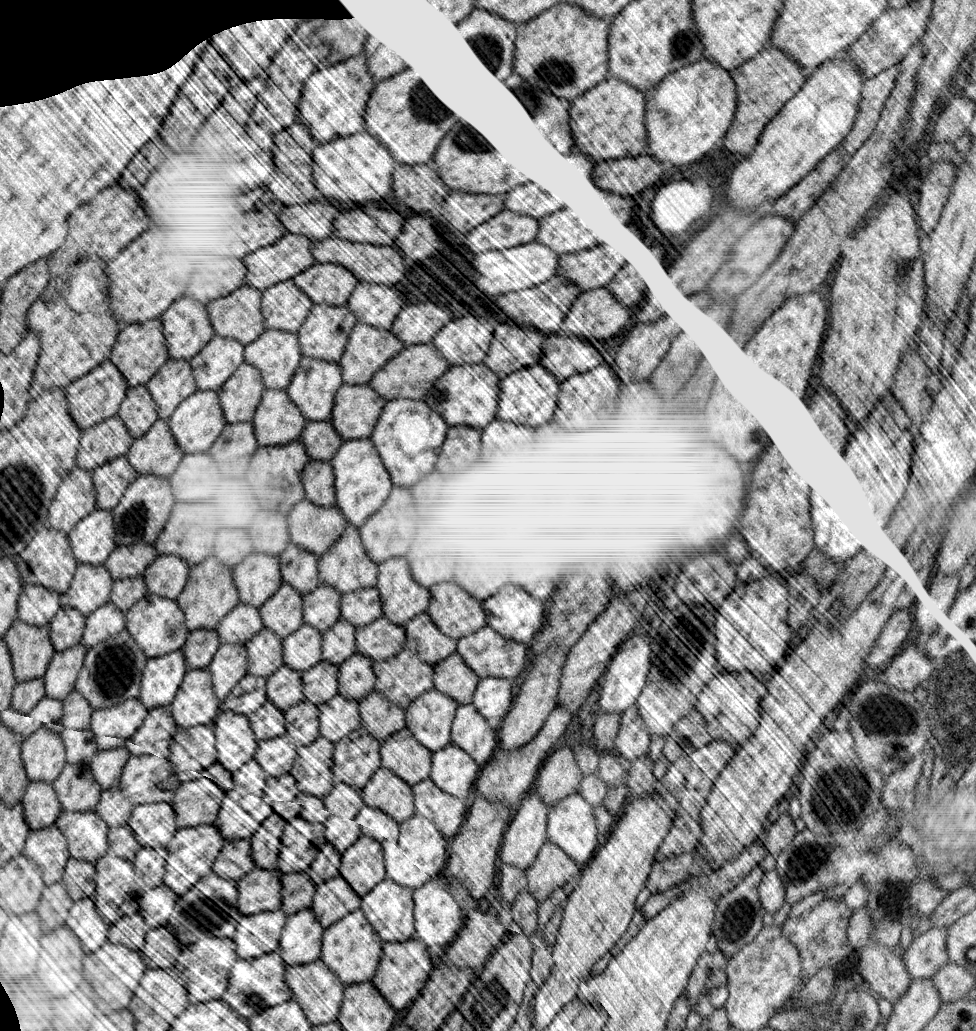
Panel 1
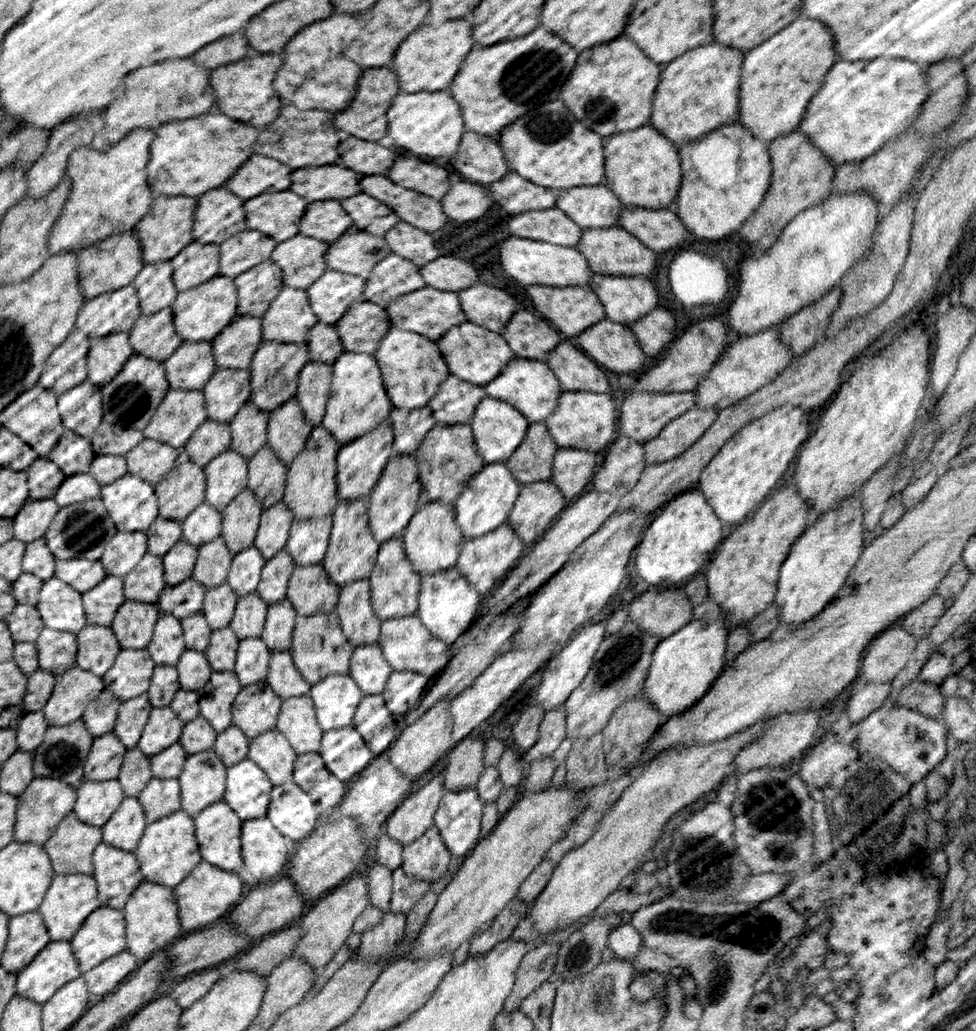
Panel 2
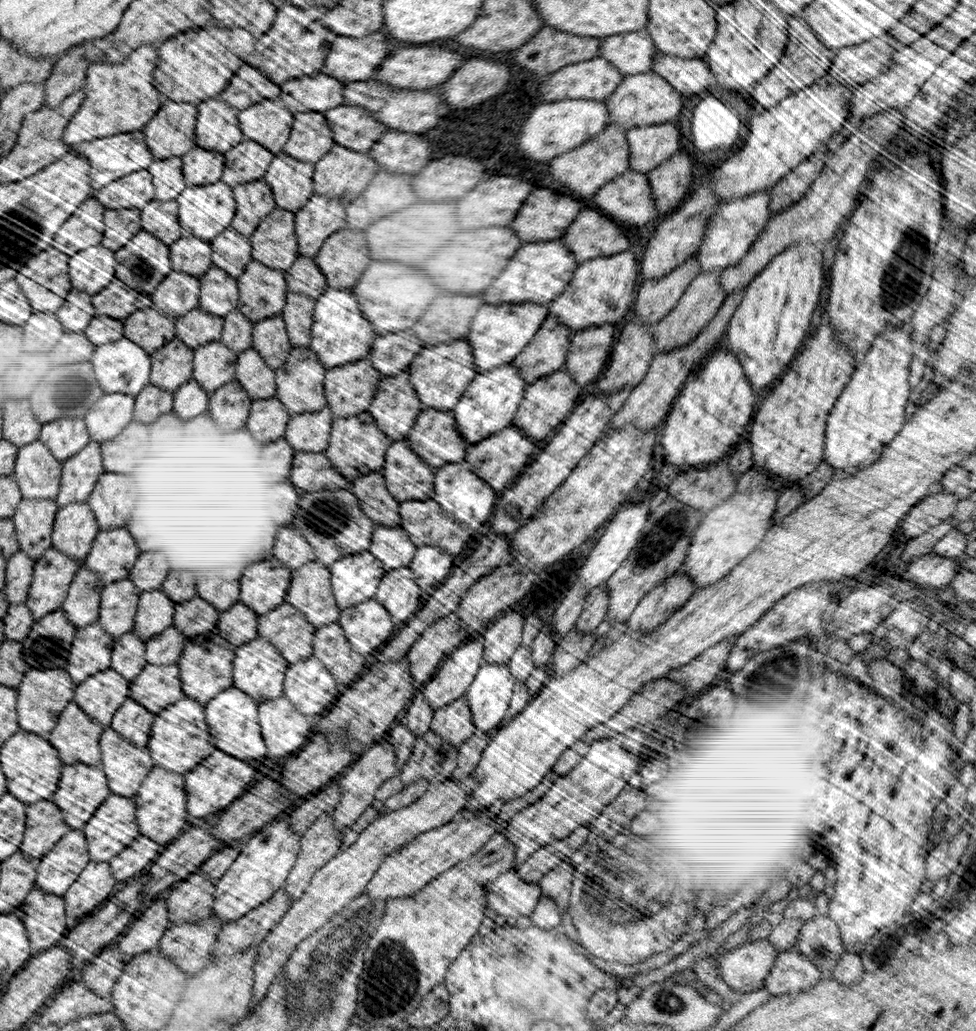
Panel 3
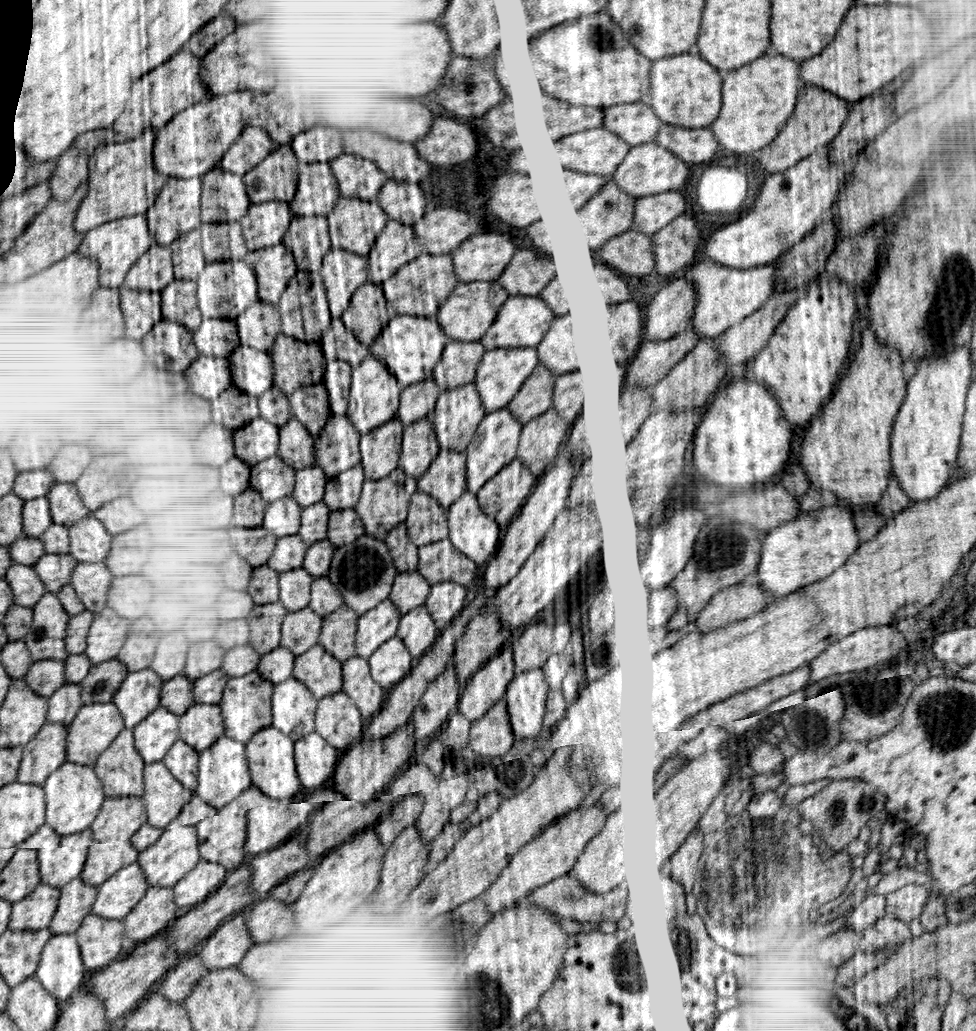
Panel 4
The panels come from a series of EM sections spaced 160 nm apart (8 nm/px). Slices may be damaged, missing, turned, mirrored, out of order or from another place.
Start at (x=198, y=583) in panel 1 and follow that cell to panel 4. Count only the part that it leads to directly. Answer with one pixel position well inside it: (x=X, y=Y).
(x=214, y=448)

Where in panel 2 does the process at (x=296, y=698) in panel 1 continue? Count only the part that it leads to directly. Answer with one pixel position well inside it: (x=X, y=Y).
(x=220, y=604)

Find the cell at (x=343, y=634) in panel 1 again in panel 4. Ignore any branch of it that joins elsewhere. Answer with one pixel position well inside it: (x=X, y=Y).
(x=315, y=518)

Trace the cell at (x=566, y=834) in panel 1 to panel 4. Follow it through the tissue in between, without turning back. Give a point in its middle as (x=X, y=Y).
(x=525, y=702)

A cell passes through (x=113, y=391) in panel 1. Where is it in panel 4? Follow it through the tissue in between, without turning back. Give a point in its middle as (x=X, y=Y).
(x=115, y=245)

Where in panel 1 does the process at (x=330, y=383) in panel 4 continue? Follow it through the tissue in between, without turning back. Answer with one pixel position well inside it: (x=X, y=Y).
(x=318, y=477)

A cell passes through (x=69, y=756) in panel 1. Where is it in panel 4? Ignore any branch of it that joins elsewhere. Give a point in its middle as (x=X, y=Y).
(x=36, y=512)

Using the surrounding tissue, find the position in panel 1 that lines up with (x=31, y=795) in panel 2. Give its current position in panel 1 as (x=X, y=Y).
(x=176, y=967)

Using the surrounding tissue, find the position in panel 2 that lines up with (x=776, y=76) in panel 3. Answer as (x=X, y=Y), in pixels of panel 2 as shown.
(x=745, y=218)

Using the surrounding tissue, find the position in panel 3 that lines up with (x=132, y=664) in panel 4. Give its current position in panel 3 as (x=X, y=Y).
(x=64, y=621)

